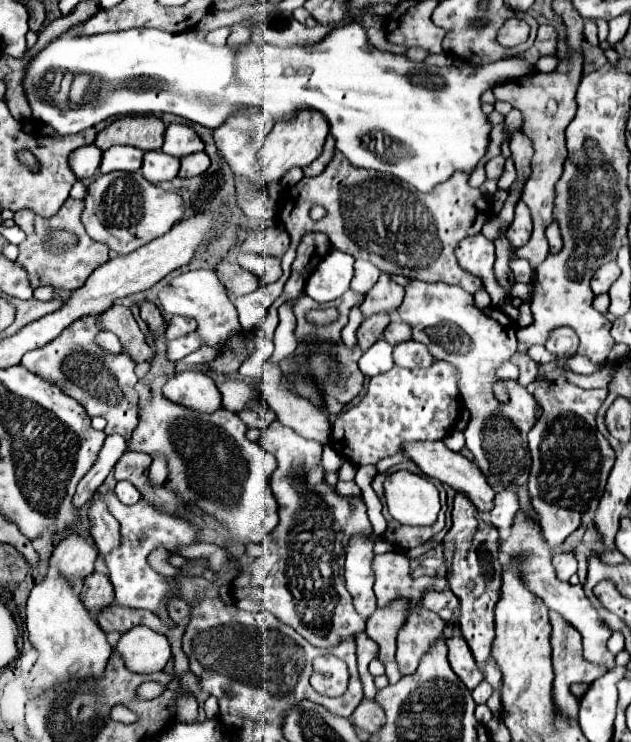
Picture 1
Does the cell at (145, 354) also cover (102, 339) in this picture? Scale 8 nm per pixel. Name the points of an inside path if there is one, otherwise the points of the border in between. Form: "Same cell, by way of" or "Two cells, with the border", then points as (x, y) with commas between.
Two cells, with the border (102, 330), (112, 331), (112, 334), (115, 334), (117, 335), (117, 337), (119, 337), (120, 342), (122, 343), (122, 351)

